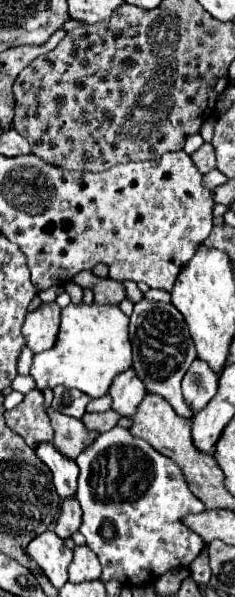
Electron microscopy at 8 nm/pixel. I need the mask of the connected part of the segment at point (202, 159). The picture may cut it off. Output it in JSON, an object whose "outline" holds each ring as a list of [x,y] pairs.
{"outline":[[[204,143],[198,151],[194,151],[194,153],[190,155],[190,159],[194,161],[196,169],[198,169],[202,175],[204,175],[204,173],[208,173],[208,171],[212,171],[212,169],[216,167],[214,149],[212,149],[212,145],[210,145],[210,143]]]}

